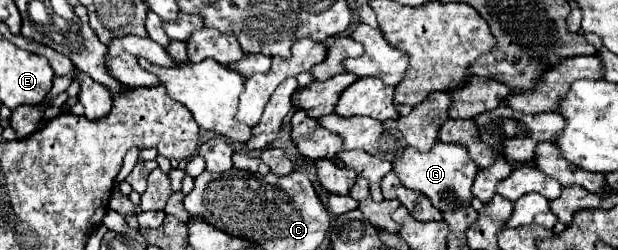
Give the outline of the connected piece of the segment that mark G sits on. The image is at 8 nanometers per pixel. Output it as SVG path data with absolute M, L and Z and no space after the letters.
M437 142L425 154L417 152L415 148L405 148L403 156L393 164L393 170L397 172L399 180L407 188L425 194L431 200L431 204L441 212L471 206L471 200L473 200L471 186L473 186L473 180L475 180L475 176L479 172L477 164L471 160L465 146L461 146L461 144L445 144L445 142Z

